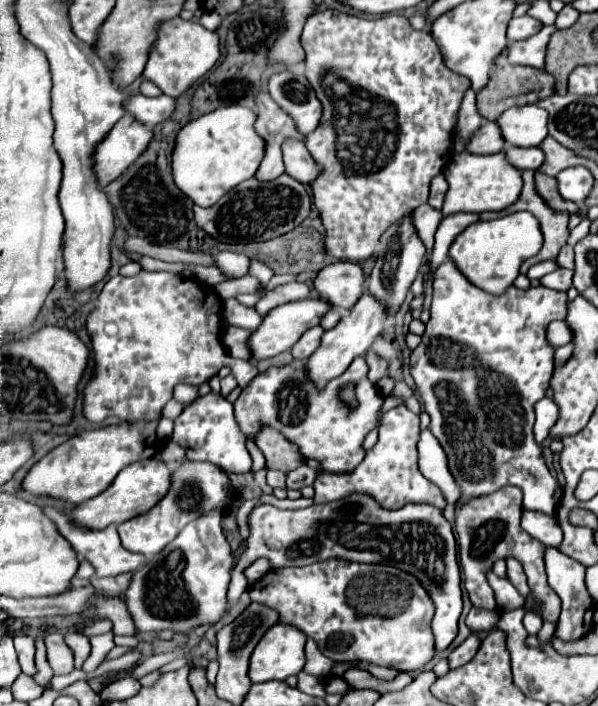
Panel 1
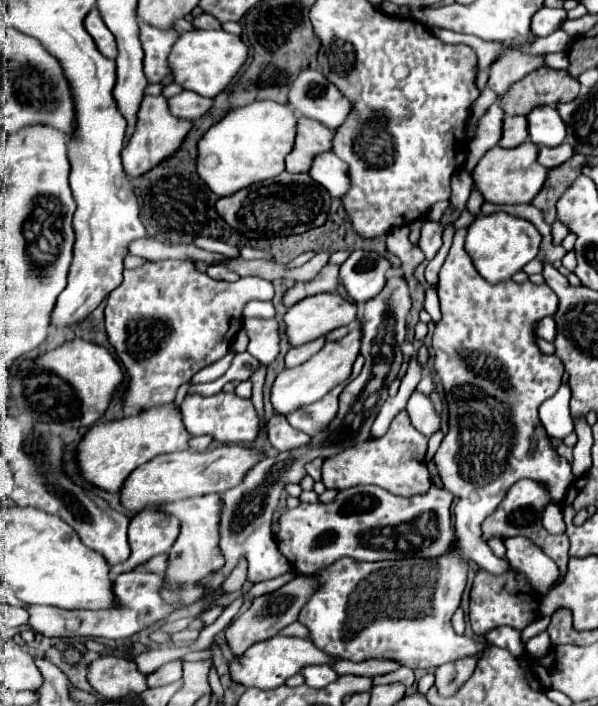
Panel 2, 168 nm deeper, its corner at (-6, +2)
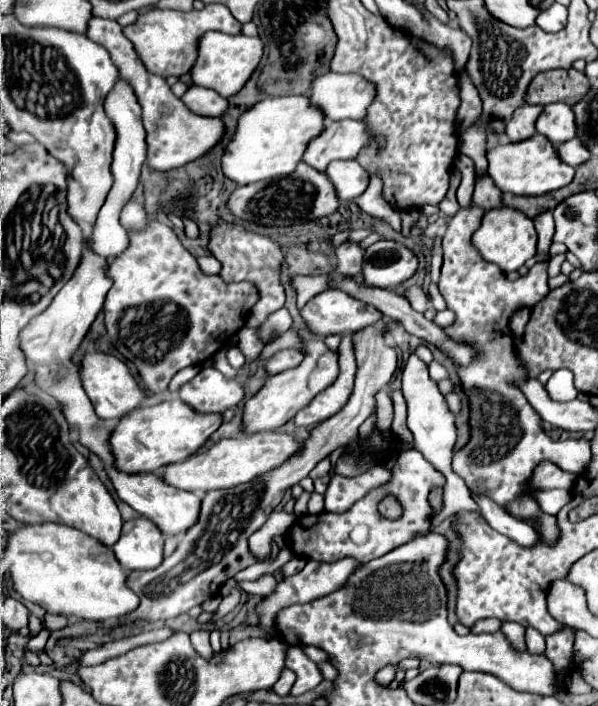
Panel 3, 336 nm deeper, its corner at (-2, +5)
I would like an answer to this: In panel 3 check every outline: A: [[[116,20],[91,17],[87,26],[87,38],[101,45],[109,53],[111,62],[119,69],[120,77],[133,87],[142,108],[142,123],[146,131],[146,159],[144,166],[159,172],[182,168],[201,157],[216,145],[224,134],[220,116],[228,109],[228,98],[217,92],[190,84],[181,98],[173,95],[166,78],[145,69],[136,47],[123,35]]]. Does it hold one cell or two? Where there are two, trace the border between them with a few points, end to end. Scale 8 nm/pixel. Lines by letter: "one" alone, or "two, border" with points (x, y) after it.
A: two, border (181, 98), (180, 100), (191, 111), (219, 118)

